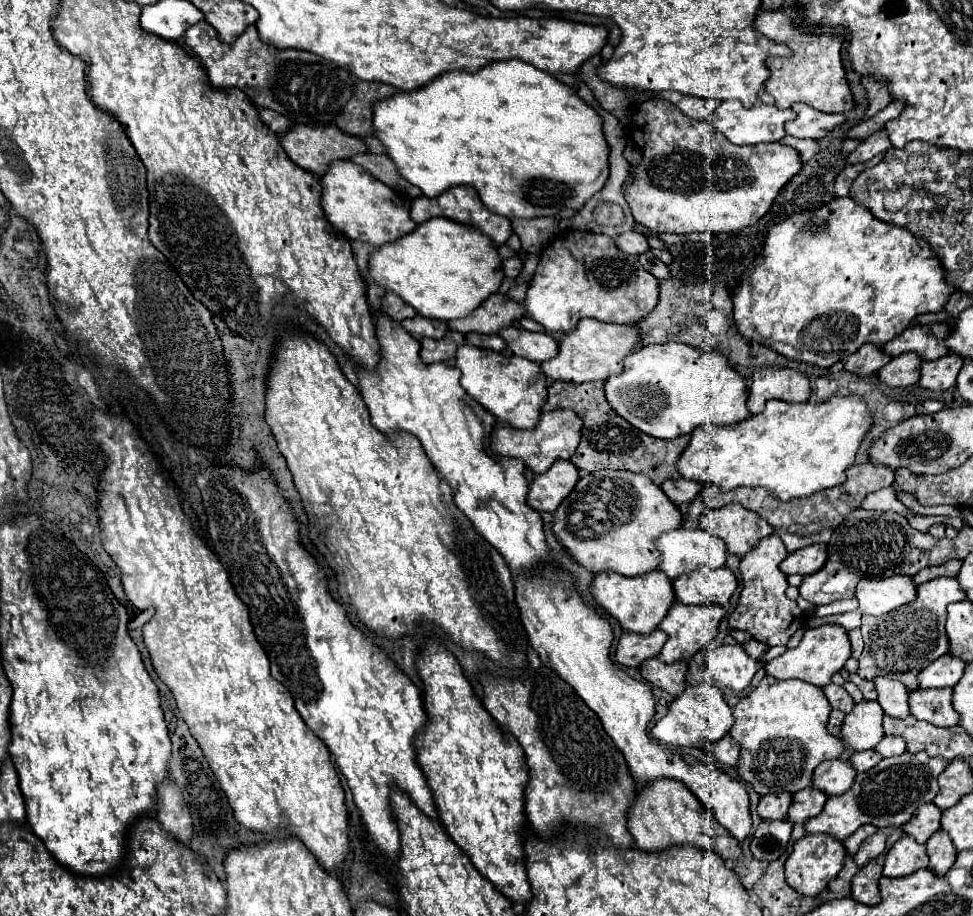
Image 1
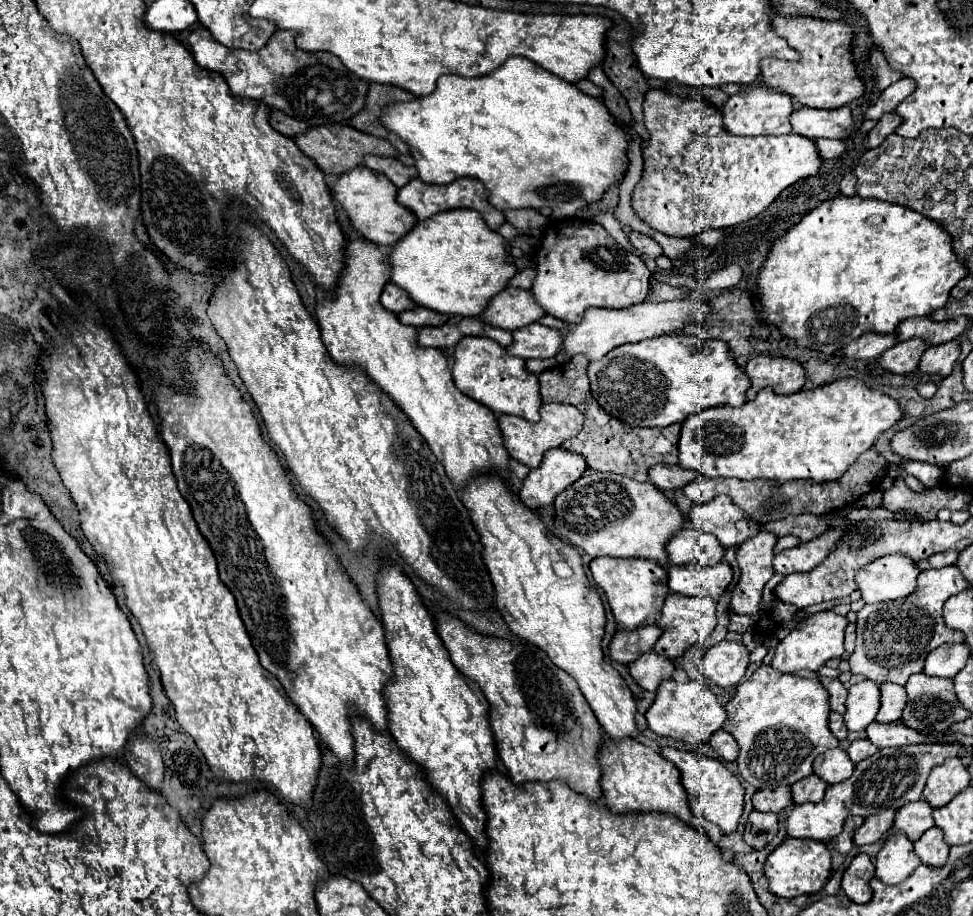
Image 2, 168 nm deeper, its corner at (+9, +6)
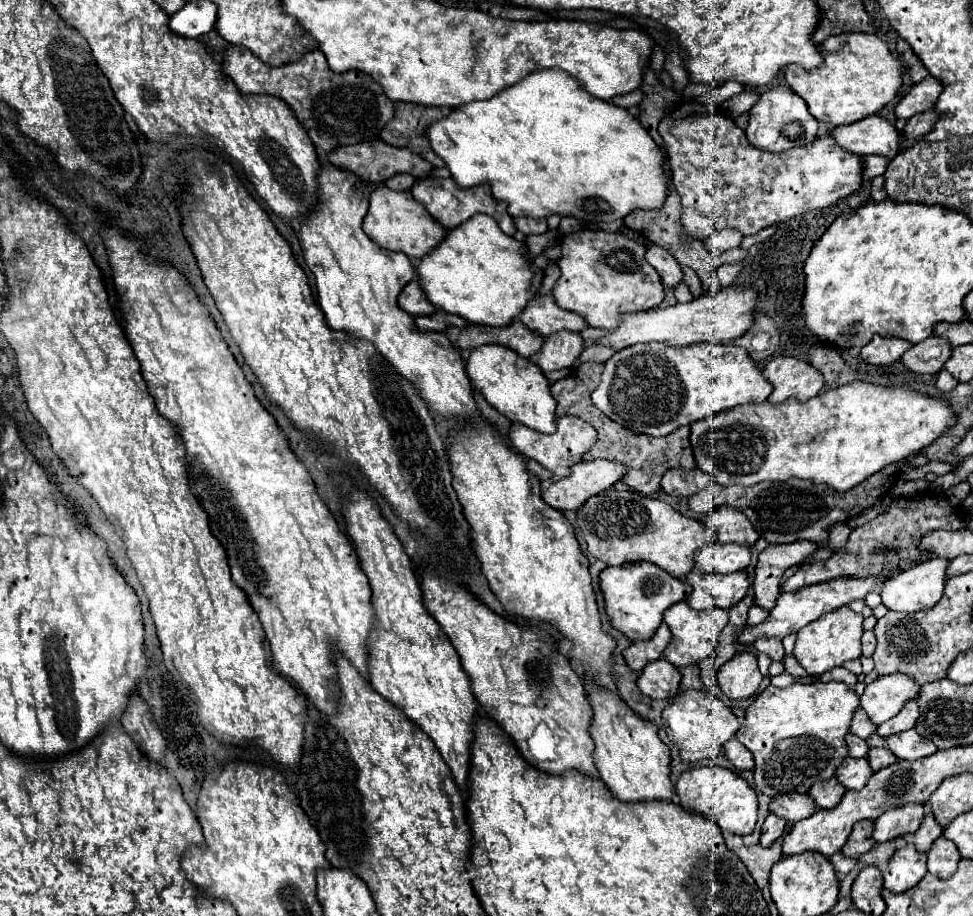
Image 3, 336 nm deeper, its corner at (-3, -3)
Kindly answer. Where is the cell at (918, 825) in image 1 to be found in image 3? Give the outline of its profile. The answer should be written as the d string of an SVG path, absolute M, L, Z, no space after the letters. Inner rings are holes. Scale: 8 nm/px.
M927 813L923 823L921 823L921 827L915 833L911 833L911 835L903 835L903 841L915 845L917 851L925 853L925 851L929 851L929 847L933 845L933 841L939 835L941 835L941 825L935 821L933 813Z

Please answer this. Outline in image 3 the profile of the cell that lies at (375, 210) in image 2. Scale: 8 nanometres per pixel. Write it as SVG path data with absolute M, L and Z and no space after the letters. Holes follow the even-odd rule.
M377 187L371 193L369 211L363 221L363 231L383 249L387 251L401 251L411 259L423 259L429 255L447 235L447 229L441 227L433 217L429 217L427 209L413 199L409 191L399 193L387 187Z

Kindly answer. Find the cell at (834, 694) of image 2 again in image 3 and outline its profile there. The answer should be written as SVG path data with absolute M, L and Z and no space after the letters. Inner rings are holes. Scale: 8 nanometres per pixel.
M857 709L855 715L853 715L853 721L851 721L851 733L861 737L861 739L867 739L875 731L877 731L877 725L871 723L871 719L867 717L867 713L863 709Z

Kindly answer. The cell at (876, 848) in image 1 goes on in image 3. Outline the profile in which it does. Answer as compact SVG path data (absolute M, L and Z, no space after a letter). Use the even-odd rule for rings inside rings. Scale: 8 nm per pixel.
M901 805L897 809L889 809L875 821L873 839L877 843L891 841L899 835L915 833L925 817L925 805Z

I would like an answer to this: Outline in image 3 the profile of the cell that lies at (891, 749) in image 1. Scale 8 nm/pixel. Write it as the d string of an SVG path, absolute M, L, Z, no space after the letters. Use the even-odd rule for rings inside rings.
M909 729L909 731L903 731L903 733L895 733L895 735L887 737L887 747L899 759L907 759L907 761L921 759L921 757L927 757L927 755L937 751L937 747L929 739L921 737L915 729Z

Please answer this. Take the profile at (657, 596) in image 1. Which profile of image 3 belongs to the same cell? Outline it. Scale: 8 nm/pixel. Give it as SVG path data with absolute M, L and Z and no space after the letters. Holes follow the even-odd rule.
M625 563L619 567L605 567L599 579L611 625L631 641L653 637L663 621L663 611L677 601L685 601L689 595L689 585L685 581L671 577L653 563Z

